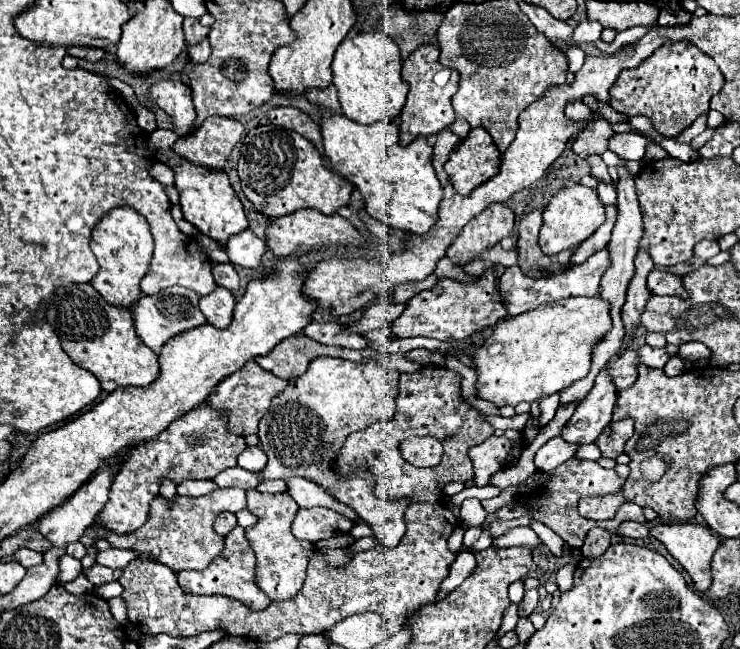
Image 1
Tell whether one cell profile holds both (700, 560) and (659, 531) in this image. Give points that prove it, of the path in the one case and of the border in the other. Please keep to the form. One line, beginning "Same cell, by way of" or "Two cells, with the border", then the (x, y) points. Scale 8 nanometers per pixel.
Same cell, by way of (694, 548), (667, 532)

